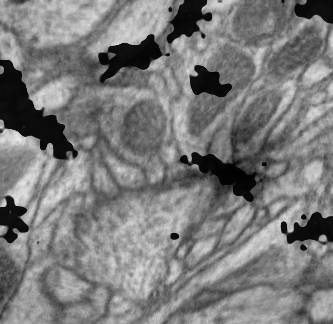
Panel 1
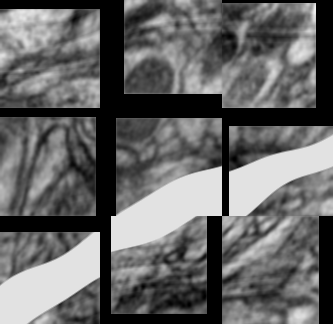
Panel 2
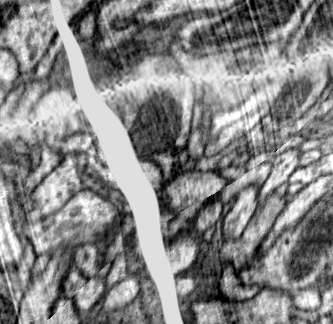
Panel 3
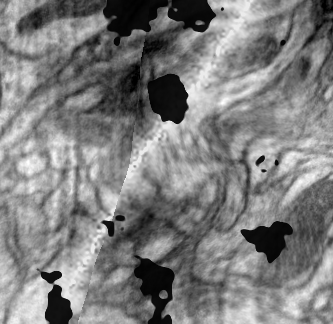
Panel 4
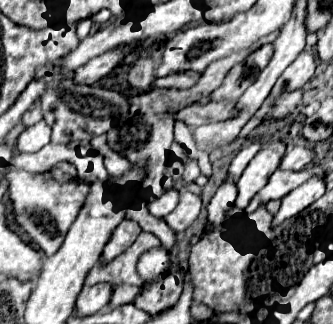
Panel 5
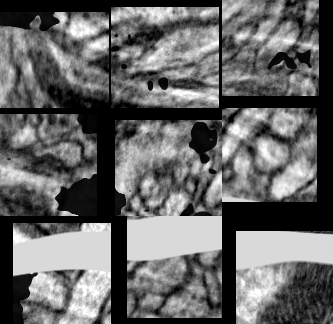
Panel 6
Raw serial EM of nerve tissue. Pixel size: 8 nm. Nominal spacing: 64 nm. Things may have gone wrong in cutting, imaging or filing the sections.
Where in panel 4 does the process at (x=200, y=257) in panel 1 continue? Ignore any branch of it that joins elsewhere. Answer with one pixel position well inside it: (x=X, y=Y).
(x=235, y=202)

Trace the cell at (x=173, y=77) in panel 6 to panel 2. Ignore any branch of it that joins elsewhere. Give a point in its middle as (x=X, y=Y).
(x=165, y=21)

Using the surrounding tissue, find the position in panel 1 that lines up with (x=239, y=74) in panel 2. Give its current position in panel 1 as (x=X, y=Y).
(x=255, y=98)

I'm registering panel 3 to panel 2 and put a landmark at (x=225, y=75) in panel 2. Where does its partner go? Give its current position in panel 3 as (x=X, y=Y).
(x=265, y=94)

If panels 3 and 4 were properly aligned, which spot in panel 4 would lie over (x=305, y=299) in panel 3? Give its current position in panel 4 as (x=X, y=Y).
(x=295, y=297)

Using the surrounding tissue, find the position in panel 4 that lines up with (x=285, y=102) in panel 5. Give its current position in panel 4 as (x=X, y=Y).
(x=303, y=86)

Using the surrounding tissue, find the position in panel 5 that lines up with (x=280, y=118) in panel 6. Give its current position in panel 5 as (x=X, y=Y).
(x=298, y=154)

